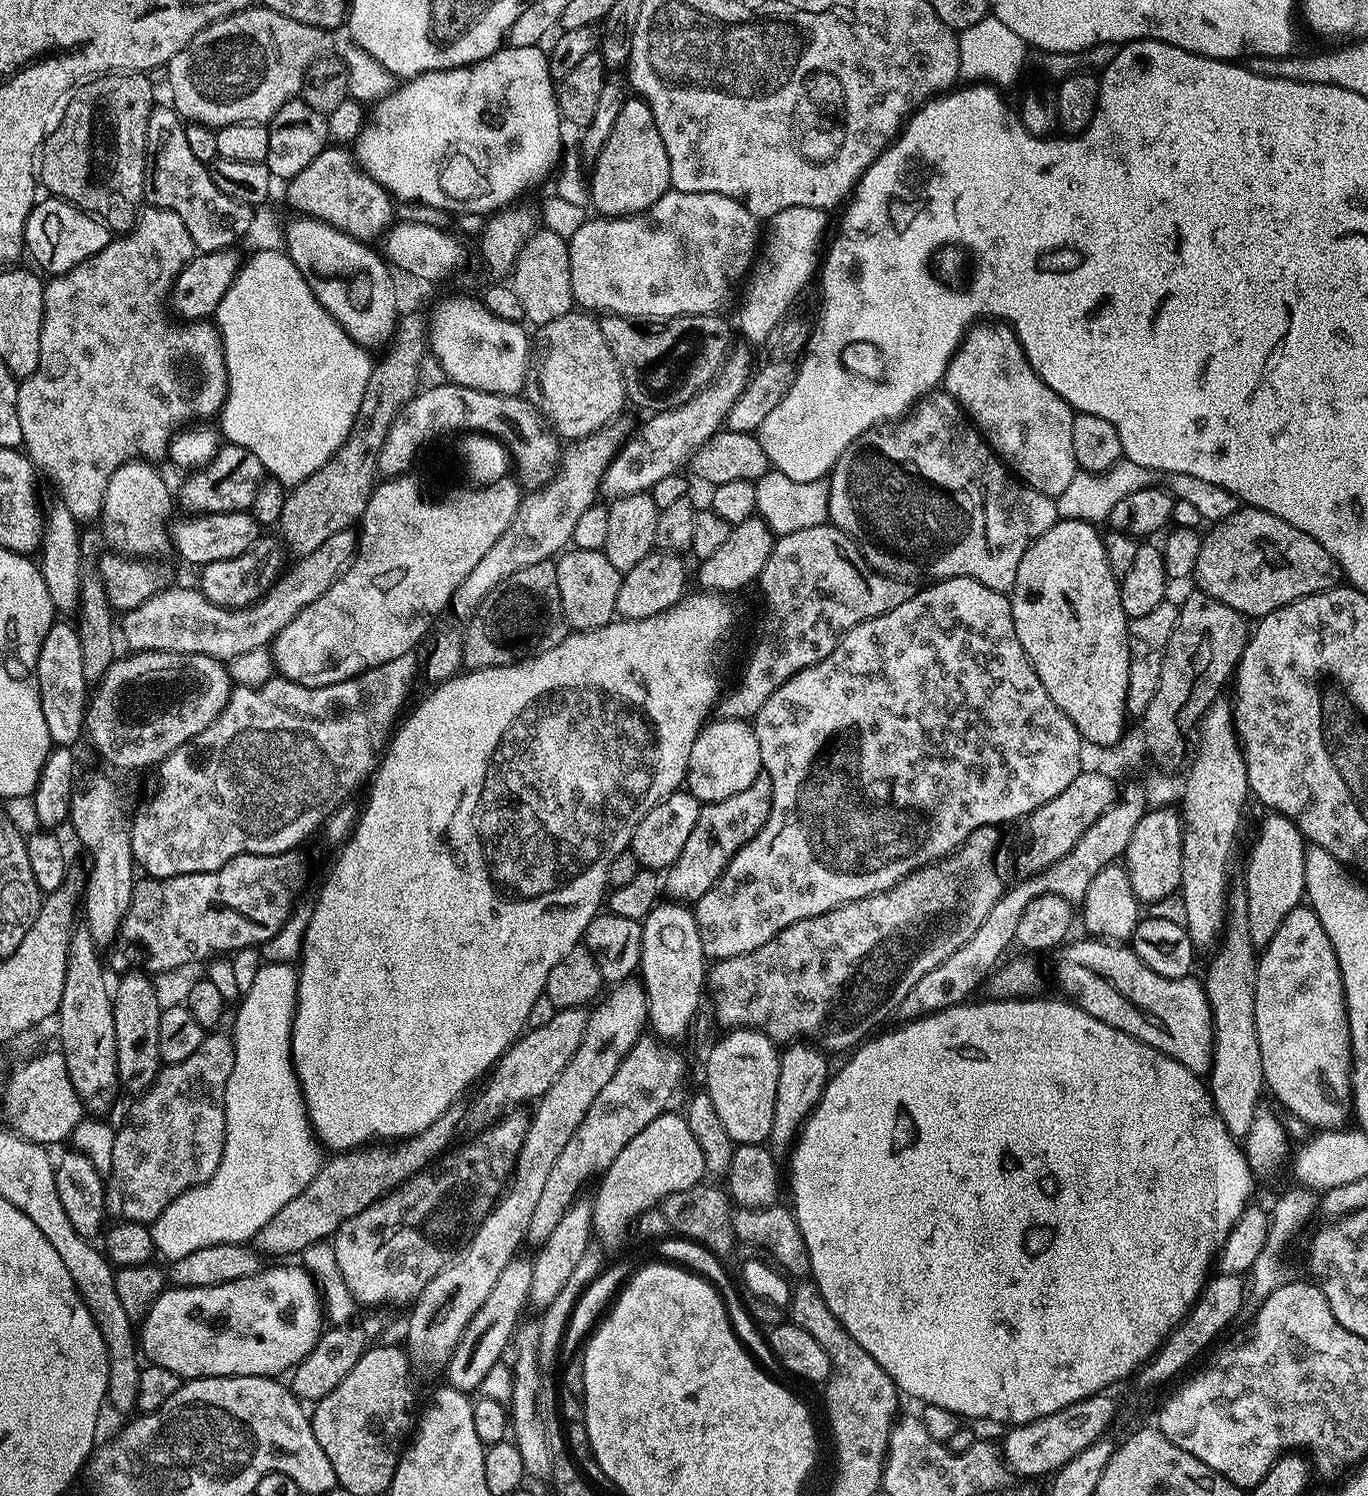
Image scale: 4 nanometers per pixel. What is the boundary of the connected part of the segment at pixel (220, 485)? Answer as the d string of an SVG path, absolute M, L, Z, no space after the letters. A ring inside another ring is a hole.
M229 443L221 446L207 465L189 471L185 476L188 477L180 492L178 488L178 504L192 514L242 512L251 509L258 494L258 486L266 479L262 462L258 462L258 454L250 454L250 450Z

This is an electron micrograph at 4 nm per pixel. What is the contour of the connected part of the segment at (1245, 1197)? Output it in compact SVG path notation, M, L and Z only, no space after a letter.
M984 998L984 1001L982 1001L982 1002L981 1002L981 1004L972 1004L972 1003L973 1003L973 1002L965 1002L965 1003L963 1003L963 1004L955 1004L955 1005L954 1005L954 1006L950 1006L950 1007L949 1007L949 1008L947 1008L947 1009L946 1009L946 1010L938 1010L938 1011L937 1011L937 1012L931 1012L931 1014L929 1014L929 1016L918 1016L918 1017L915 1017L915 1018L913 1018L913 1019L911 1019L911 1020L909 1020L909 1021L907 1021L907 1022L900 1022L900 1023L897 1023L897 1025L898 1025L898 1026L897 1026L897 1028L892 1028L892 1029L890 1029L890 1030L889 1030L889 1032L884 1032L884 1031L881 1031L881 1032L880 1032L880 1033L879 1033L879 1034L876 1034L876 1035L873 1035L873 1036L872 1036L872 1037L871 1037L871 1038L868 1038L868 1039L865 1039L865 1040L864 1040L864 1041L863 1041L863 1043L861 1043L861 1044L860 1044L860 1045L859 1045L859 1047L857 1047L857 1048L856 1048L856 1049L855 1049L855 1051L853 1051L853 1052L852 1052L852 1053L851 1053L851 1055L849 1055L849 1056L848 1056L848 1057L847 1057L847 1059L848 1059L848 1058L849 1058L849 1060L848 1060L848 1061L846 1061L846 1062L845 1062L845 1064L844 1064L844 1065L842 1065L842 1066L841 1066L841 1068L840 1068L840 1069L838 1069L838 1070L837 1070L837 1072L836 1072L836 1069L835 1069L835 1071L833 1071L833 1072L832 1072L832 1073L831 1073L831 1075L829 1075L829 1077L828 1077L828 1084L827 1084L827 1085L826 1085L826 1086L825 1086L825 1087L824 1087L824 1093L823 1093L823 1094L822 1094L822 1098L821 1098L821 1099L820 1099L820 1101L818 1101L818 1103L816 1103L816 1108L815 1108L815 1110L814 1110L814 1111L812 1111L812 1113L810 1113L810 1115L809 1115L809 1116L808 1116L808 1119L807 1119L807 1120L805 1120L805 1121L804 1121L804 1127L803 1127L803 1128L801 1128L801 1130L800 1130L800 1135L799 1135L799 1136L797 1136L797 1137L796 1137L796 1142L795 1142L795 1145L794 1145L794 1147L793 1147L793 1148L792 1148L792 1149L791 1149L791 1152L790 1152L790 1155L789 1155L789 1156L788 1156L788 1157L787 1157L787 1159L788 1159L788 1158L789 1158L789 1160L788 1160L788 1172L787 1172L787 1168L786 1168L786 1188L787 1188L787 1191L788 1191L788 1188L789 1188L789 1190L790 1190L790 1191L792 1191L792 1201L790 1201L790 1207L791 1207L791 1209L792 1209L792 1215L793 1215L793 1216L795 1216L795 1217L796 1217L796 1221L797 1221L797 1222L798 1222L798 1230L802 1230L802 1242L806 1242L806 1254L810 1254L810 1280L811 1280L811 1283L813 1283L813 1284L815 1284L815 1285L816 1285L816 1289L817 1289L817 1290L818 1290L818 1291L819 1291L819 1292L820 1292L820 1293L821 1293L821 1294L822 1294L822 1298L823 1298L823 1299L824 1299L824 1301L825 1301L825 1302L826 1302L826 1306L830 1306L830 1310L834 1310L834 1318L838 1318L838 1322L842 1322L842 1326L846 1326L846 1330L847 1330L847 1331L848 1331L848 1333L849 1333L849 1334L850 1334L850 1338L854 1338L854 1342L858 1342L858 1346L862 1346L862 1350L866 1350L866 1354L870 1354L870 1358L874 1358L874 1362L878 1362L878 1366L882 1366L882 1370L886 1370L886 1374L887 1374L887 1375L888 1375L888 1376L889 1376L889 1378L890 1378L890 1379L892 1379L892 1380L893 1380L893 1381L894 1381L894 1382L895 1382L895 1384L896 1384L896 1386L897 1386L897 1389L899 1389L899 1391L900 1391L900 1392L901 1392L901 1393L903 1393L903 1395L904 1395L904 1392L905 1392L905 1394L906 1394L906 1395L908 1395L908 1396L913 1396L913 1398L914 1398L914 1399L916 1399L916 1400L920 1400L920 1401L919 1401L919 1403L920 1403L920 1404L921 1404L921 1405L925 1405L925 1404L933 1404L933 1405L934 1405L934 1406L942 1406L942 1410L950 1410L950 1411L951 1411L951 1412L953 1412L953 1414L955 1414L955 1416L958 1416L958 1417L961 1417L961 1418L967 1418L967 1416L969 1416L969 1418L970 1418L970 1419L972 1419L972 1420L997 1420L997 1422L998 1422L998 1423L1000 1423L1000 1424L1004 1424L1004 1425L1003 1425L1003 1426L1015 1426L1015 1425L1017 1425L1017 1424L1025 1424L1025 1423L1026 1423L1026 1422L1034 1422L1034 1421L1035 1421L1035 1420L1037 1420L1037 1419L1038 1419L1038 1418L1046 1418L1046 1417L1047 1417L1047 1416L1049 1416L1049 1415L1050 1415L1050 1414L1054 1414L1054 1413L1055 1413L1055 1412L1057 1412L1057 1411L1058 1411L1058 1410L1062 1410L1062 1409L1063 1409L1063 1408L1065 1408L1065 1407L1066 1407L1066 1406L1070 1406L1070 1405L1071 1405L1071 1404L1073 1404L1073 1403L1074 1403L1074 1402L1078 1402L1078 1401L1079 1401L1079 1400L1085 1400L1085 1399L1086 1399L1086 1398L1090 1398L1090 1397L1091 1397L1091 1396L1099 1396L1099 1395L1101 1395L1101 1393L1103 1393L1103 1392L1104 1392L1104 1391L1105 1391L1105 1390L1108 1390L1108 1387L1110 1387L1110 1386L1111 1386L1111 1384L1116 1384L1116 1383L1118 1383L1118 1382L1119 1382L1119 1380L1124 1380L1124 1379L1126 1379L1126 1378L1127 1378L1127 1376L1128 1376L1128 1375L1129 1375L1129 1376L1128 1376L1128 1379L1129 1379L1129 1377L1131 1377L1131 1376L1132 1376L1132 1375L1133 1375L1133 1373L1135 1373L1135 1372L1136 1372L1136 1371L1137 1371L1137 1370L1139 1370L1139 1369L1140 1369L1140 1367L1142 1367L1142 1365L1144 1365L1144 1363L1145 1363L1145 1362L1147 1362L1147 1361L1148 1361L1148 1360L1149 1360L1149 1359L1150 1359L1150 1358L1151 1358L1151 1356L1152 1356L1152 1355L1153 1355L1153 1354L1155 1354L1155 1352L1156 1352L1156 1351L1157 1351L1157 1350L1158 1350L1158 1349L1159 1349L1159 1348L1160 1348L1160 1345L1161 1345L1161 1344L1163 1344L1163 1342L1164 1342L1164 1340L1165 1340L1165 1338L1167 1338L1167 1336L1168 1336L1168 1335L1169 1335L1169 1334L1171 1334L1171 1332L1173 1332L1173 1330L1174 1330L1174 1329L1175 1329L1175 1328L1176 1328L1176 1327L1178 1327L1178 1325L1180 1325L1180 1323L1181 1323L1181 1322L1182 1322L1182 1318L1183 1318L1183 1317L1184 1317L1184 1316L1185 1316L1185 1314L1187 1314L1187 1313L1188 1313L1188 1312L1189 1312L1189 1311L1190 1311L1190 1309L1191 1309L1191 1308L1192 1308L1192 1303L1194 1303L1194 1301L1195 1301L1195 1300L1196 1300L1196 1299L1198 1299L1198 1297L1199 1297L1199 1296L1200 1296L1200 1292L1201 1292L1201 1291L1202 1291L1202 1290L1203 1290L1203 1288L1204 1288L1204 1282L1205 1282L1205 1280L1207 1280L1207 1279L1209 1279L1209 1276L1210 1276L1210 1271L1209 1271L1209 1272L1208 1272L1208 1267L1210 1267L1210 1266L1211 1266L1211 1264L1212 1264L1212 1267L1213 1267L1213 1264L1214 1264L1214 1261L1215 1261L1215 1260L1216 1260L1216 1259L1217 1259L1217 1257L1219 1257L1219 1255L1220 1255L1220 1247L1222 1247L1222 1245L1223 1245L1223 1244L1224 1244L1224 1243L1225 1243L1225 1242L1226 1242L1226 1238L1227 1238L1227 1237L1228 1237L1228 1235L1229 1235L1229 1234L1230 1234L1230 1230L1231 1230L1231 1229L1232 1229L1232 1227L1233 1227L1233 1226L1234 1226L1234 1222L1238 1222L1238 1218L1239 1218L1239 1217L1240 1217L1240 1215L1241 1215L1241 1214L1242 1214L1242 1210L1243 1210L1243 1209L1244 1209L1244 1208L1246 1208L1246 1207L1248 1207L1248 1205L1249 1205L1249 1203L1250 1203L1250 1201L1251 1201L1251 1200L1252 1200L1252 1199L1253 1199L1253 1196L1252 1196L1252 1183L1254 1183L1254 1177L1253 1177L1253 1174L1252 1174L1252 1168L1251 1168L1251 1167L1250 1167L1250 1165L1248 1165L1248 1157L1247 1157L1247 1155L1246 1155L1246 1153L1245 1153L1245 1151L1244 1151L1244 1149L1243 1149L1243 1147L1241 1147L1241 1145L1240 1145L1240 1144L1239 1144L1239 1143L1237 1143L1237 1141L1236 1141L1236 1140L1235 1140L1235 1139L1234 1139L1234 1138L1233 1138L1233 1136L1231 1136L1231 1134L1229 1134L1229 1133L1228 1133L1228 1131L1227 1131L1227 1130L1226 1130L1226 1126L1225 1126L1225 1125L1224 1125L1224 1123L1223 1123L1223 1122L1222 1122L1222 1118L1221 1118L1221 1117L1220 1117L1220 1115L1219 1115L1219 1114L1218 1114L1218 1110L1217 1110L1217 1109L1216 1109L1216 1107L1215 1107L1215 1106L1214 1106L1214 1102L1213 1102L1213 1101L1212 1101L1212 1093L1211 1093L1211 1091L1210 1091L1210 1089L1209 1089L1209 1087L1208 1087L1208 1085L1207 1085L1207 1083L1205 1083L1205 1081L1204 1081L1204 1080L1203 1080L1203 1079L1201 1079L1201 1077L1200 1077L1200 1076L1199 1076L1199 1075L1197 1075L1197 1073L1195 1073L1195 1072L1191 1072L1191 1071L1190 1071L1190 1069L1188 1069L1188 1068L1187 1068L1187 1067L1186 1067L1186 1066L1182 1066L1182 1062L1178 1062L1178 1061L1177 1061L1177 1060L1175 1060L1175 1059L1174 1059L1174 1058L1170 1058L1170 1057L1169 1057L1169 1056L1167 1056L1167 1055L1166 1055L1166 1054L1162 1054L1162 1053L1161 1053L1161 1052L1160 1052L1160 1051L1158 1051L1158 1049L1157 1049L1157 1048L1155 1048L1155 1047L1154 1047L1154 1046L1150 1046L1150 1045L1149 1045L1149 1044L1147 1044L1147 1043L1146 1043L1146 1042L1142 1042L1142 1041L1141 1041L1141 1040L1135 1040L1135 1038L1133 1038L1133 1036L1131 1036L1131 1035L1130 1035L1130 1034L1126 1034L1126 1033L1125 1033L1125 1032L1123 1032L1123 1031L1122 1031L1122 1030L1118 1030L1118 1029L1117 1029L1117 1028L1111 1028L1111 1027L1110 1027L1110 1026L1106 1026L1106 1025L1105 1025L1105 1024L1104 1024L1104 1023L1103 1023L1103 1022L1102 1022L1102 1021L1100 1021L1100 1020L1099 1020L1099 1019L1098 1019L1098 1018L1094 1018L1094 1017L1093 1017L1093 1016L1091 1016L1091 1015L1090 1015L1090 1014L1086 1014L1086 1010L1082 1010L1082 1009L1081 1009L1081 1008L1080 1008L1080 1007L1078 1007L1078 1005L1076 1005L1076 1004L1073 1004L1073 1003L1071 1003L1071 1002L1069 1002L1069 1001L1068 1001L1068 1000L1067 1000L1067 999L1064 999L1064 998L1059 998L1059 999L1060 999L1060 1000L1036 1000L1036 999L1037 999L1037 998Z

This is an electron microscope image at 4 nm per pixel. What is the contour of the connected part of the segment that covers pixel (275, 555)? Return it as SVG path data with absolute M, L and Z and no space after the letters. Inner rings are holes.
M267 536L234 558L222 558L199 569L198 587L207 600L223 608L247 608L248 605L256 603L276 583L285 567L285 545L279 539L276 541L274 537Z

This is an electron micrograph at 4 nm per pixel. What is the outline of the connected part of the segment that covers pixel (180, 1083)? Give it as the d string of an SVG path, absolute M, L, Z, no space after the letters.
M220 1030L205 1035L202 1046L177 1064L164 1064L156 1079L148 1086L147 1092L137 1095L128 1112L128 1121L115 1129L114 1158L110 1179L104 1189L105 1209L109 1217L117 1221L133 1220L139 1224L151 1225L186 1190L205 1184L218 1170L224 1149L226 1114L224 1095L230 1070L234 1070L234 1046L231 1035L223 1036Z

